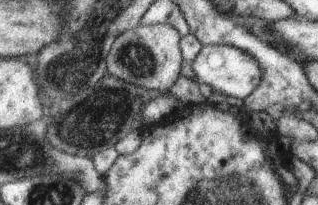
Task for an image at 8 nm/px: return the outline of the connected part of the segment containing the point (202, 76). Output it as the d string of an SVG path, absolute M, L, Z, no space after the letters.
M232 45L204 46L192 69L200 82L208 84L224 95L243 100L261 84L263 78L262 66L259 66L257 60L245 50Z

